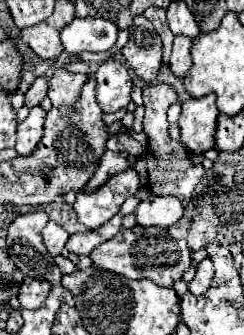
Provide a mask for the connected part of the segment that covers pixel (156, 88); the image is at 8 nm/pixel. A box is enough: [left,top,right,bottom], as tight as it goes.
[141,84,205,206]

